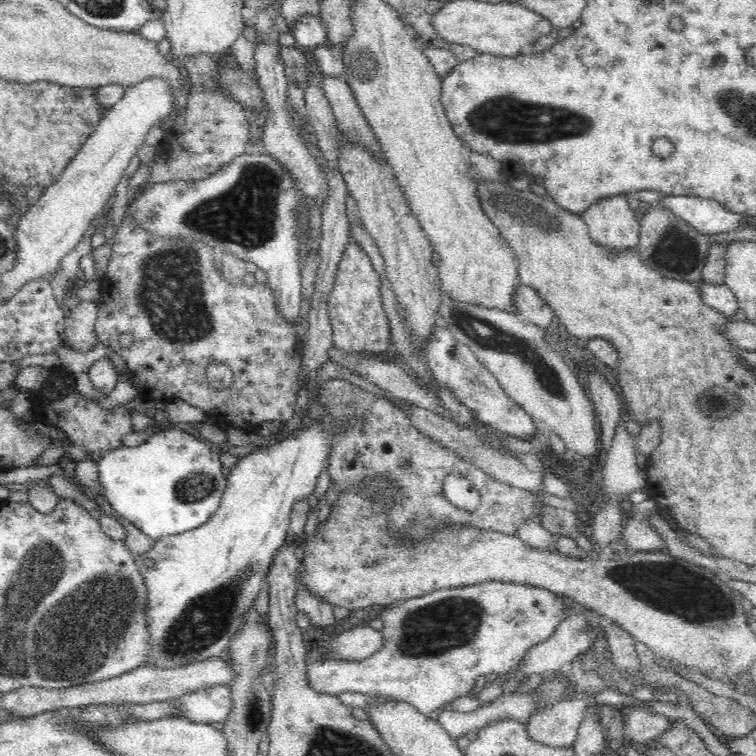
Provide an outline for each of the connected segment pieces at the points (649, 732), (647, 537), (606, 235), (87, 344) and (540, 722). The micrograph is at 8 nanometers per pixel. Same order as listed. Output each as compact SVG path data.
M623 707L621 714L623 714L626 737L646 746L656 737L664 734L673 723L663 715L650 713L641 707Z
M649 498L641 503L632 504L633 515L628 519L621 534L622 542L632 552L646 552L650 550L666 551L665 541L657 530L650 524L651 513L659 510L656 502Z
M624 194L601 198L580 215L586 221L591 240L595 244L617 253L620 250L637 248L639 245L640 223L638 215L634 211L628 205L628 197Z
M82 301L74 307L66 320L64 346L74 346L75 351L86 352L98 344L95 339L95 324L99 312L98 301Z
M558 700L556 704L536 709L530 716L528 737L550 746L572 747L588 714L583 700Z

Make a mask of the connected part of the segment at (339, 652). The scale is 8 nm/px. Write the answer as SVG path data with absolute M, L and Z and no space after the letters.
M359 626L331 638L329 652L322 659L361 661L382 648L384 633L369 626Z

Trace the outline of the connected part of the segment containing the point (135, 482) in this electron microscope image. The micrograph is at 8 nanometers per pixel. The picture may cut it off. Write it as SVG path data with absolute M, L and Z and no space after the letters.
M178 426L149 433L142 445L109 451L97 466L104 493L100 498L102 503L110 505L114 512L153 541L160 540L162 536L194 530L205 524L217 512L228 484L227 476L222 474L221 452L193 431Z

